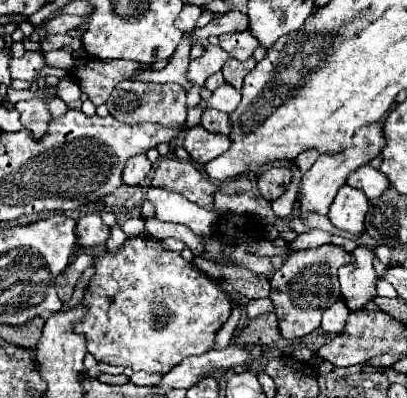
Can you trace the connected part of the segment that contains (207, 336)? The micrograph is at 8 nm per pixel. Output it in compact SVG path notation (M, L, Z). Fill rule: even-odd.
M152 236L128 238L120 254L106 252L98 256L94 268L96 274L90 278L90 294L86 296L90 308L84 322L78 324L78 332L86 336L88 352L98 362L144 372L170 372L186 356L212 350L216 330L230 316L232 304L228 294L214 286L194 264L182 260L178 252L162 250L160 240Z

